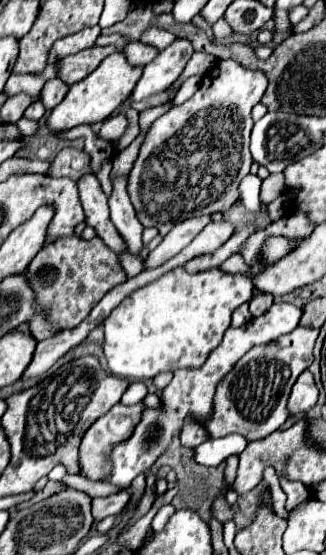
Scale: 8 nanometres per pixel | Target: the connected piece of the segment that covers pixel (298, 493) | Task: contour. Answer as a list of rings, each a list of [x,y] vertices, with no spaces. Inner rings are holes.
[[[280,478],[280,486],[287,495],[285,508],[288,512],[309,498],[308,489],[302,482],[288,481],[286,478]]]

